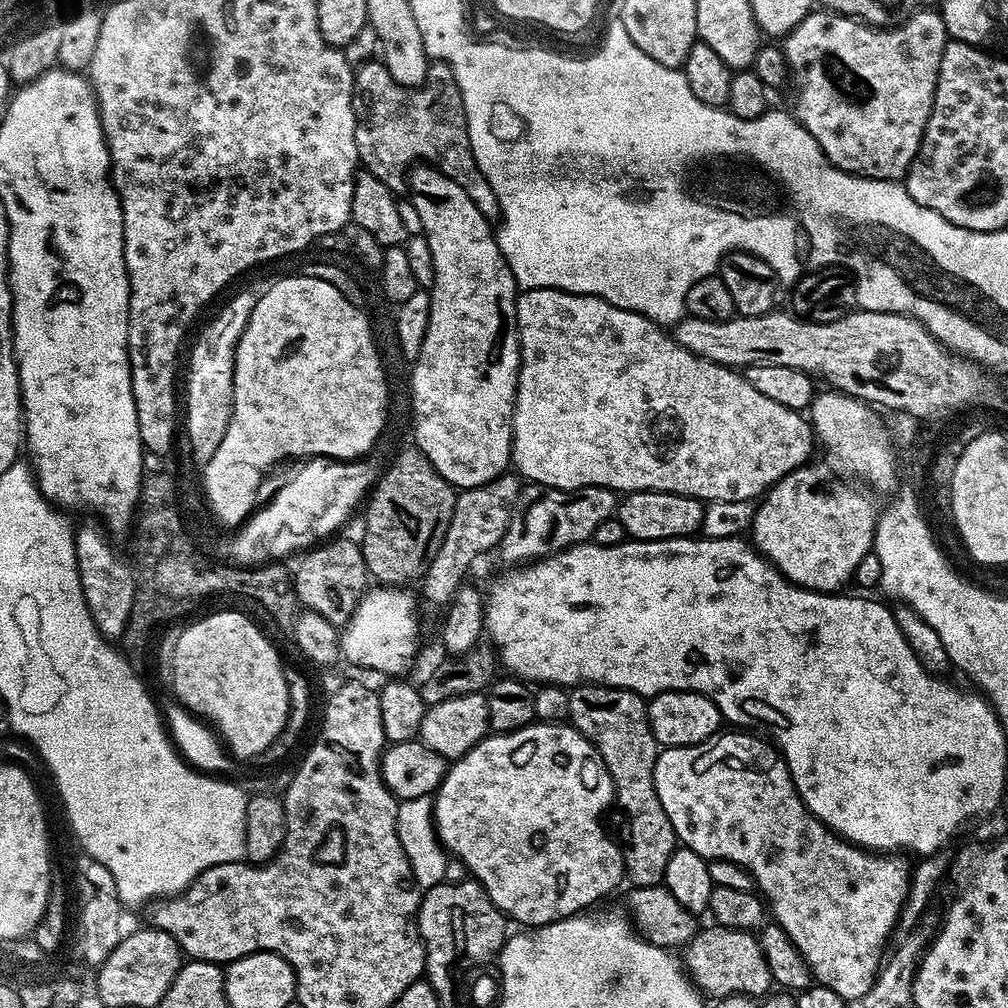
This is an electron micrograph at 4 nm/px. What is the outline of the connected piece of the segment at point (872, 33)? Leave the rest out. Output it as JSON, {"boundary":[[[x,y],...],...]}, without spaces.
{"boundary":[[[813,10],[808,17],[787,36],[783,37],[782,47],[784,50],[784,63],[790,73],[790,84],[796,87],[796,93],[792,96],[792,108],[796,120],[808,131],[818,142],[818,146],[824,151],[824,156],[836,168],[841,168],[844,172],[850,172],[853,176],[865,176],[871,180],[894,180],[903,181],[907,177],[908,171],[912,168],[912,163],[916,161],[916,155],[920,149],[920,143],[924,137],[924,127],[930,118],[930,110],[934,102],[936,93],[936,83],[938,82],[938,66],[942,62],[942,50],[946,50],[950,39],[946,30],[946,22],[939,14],[939,11],[921,10],[913,12],[907,20],[890,28],[873,28],[872,25],[861,23],[860,29],[856,32],[858,21],[855,16],[840,16],[836,12],[827,10]]]}

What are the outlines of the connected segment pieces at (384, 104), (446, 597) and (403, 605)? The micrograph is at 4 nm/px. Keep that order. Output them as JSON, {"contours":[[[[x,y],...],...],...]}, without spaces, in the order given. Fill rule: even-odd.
{"contours":[[[[373,58],[355,69],[352,105],[356,115],[356,149],[360,164],[386,187],[403,189],[406,173],[417,162],[423,162],[458,182],[489,222],[499,221],[498,198],[490,182],[476,170],[476,159],[467,145],[466,110],[458,82],[448,64],[429,63],[428,73],[421,84],[405,86],[394,82],[384,63]]],[[[505,474],[502,476],[496,476],[490,482],[486,482],[482,486],[474,486],[473,488],[463,489],[463,491],[461,491],[459,495],[457,495],[456,501],[454,502],[454,514],[450,518],[450,526],[446,526],[446,534],[442,538],[442,542],[439,544],[439,546],[434,549],[434,555],[431,557],[431,559],[429,559],[424,569],[424,574],[422,577],[422,585],[424,584],[424,586],[421,588],[420,590],[421,593],[419,592],[419,595],[422,597],[422,600],[423,600],[422,595],[424,595],[424,600],[426,603],[429,604],[430,607],[440,608],[439,610],[447,609],[447,606],[449,602],[451,602],[452,599],[454,598],[454,594],[456,593],[456,591],[460,589],[461,584],[465,583],[467,576],[464,575],[467,574],[468,567],[470,567],[471,564],[474,563],[475,560],[479,558],[480,552],[488,552],[491,550],[491,548],[493,551],[493,549],[495,549],[497,545],[499,545],[500,539],[502,539],[502,537],[506,534],[506,526],[510,522],[510,518],[512,517],[512,512],[516,508],[516,503],[518,502],[518,498],[520,497],[521,487],[522,487],[522,480],[519,475]]],[[[376,586],[365,591],[348,623],[339,629],[340,655],[348,659],[356,668],[369,668],[381,672],[384,678],[400,678],[412,664],[416,651],[420,648],[420,616],[416,613],[417,597],[408,593],[404,586]]]]}

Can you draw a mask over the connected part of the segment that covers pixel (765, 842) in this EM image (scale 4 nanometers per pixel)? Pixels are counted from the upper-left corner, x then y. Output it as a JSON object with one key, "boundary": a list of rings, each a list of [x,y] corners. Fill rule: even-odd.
{"boundary":[[[721,730],[709,740],[704,740],[701,744],[692,744],[689,748],[664,748],[656,757],[654,782],[658,790],[658,802],[662,802],[662,810],[666,810],[670,826],[674,826],[677,841],[687,851],[698,853],[705,861],[725,860],[744,868],[752,876],[752,883],[758,889],[759,895],[766,901],[771,919],[778,926],[782,926],[786,934],[790,934],[790,940],[794,942],[794,946],[798,946],[802,958],[806,958],[806,966],[810,966],[813,981],[821,988],[834,990],[834,994],[841,996],[845,1002],[862,998],[862,994],[866,994],[866,990],[874,986],[876,975],[880,972],[886,949],[889,947],[888,939],[893,939],[899,912],[903,909],[904,900],[908,896],[910,864],[904,861],[907,859],[903,855],[869,852],[866,848],[857,848],[856,845],[849,844],[847,840],[831,832],[802,802],[783,755],[767,739],[759,740],[756,737],[759,735],[748,730],[728,731],[732,732]]]}

